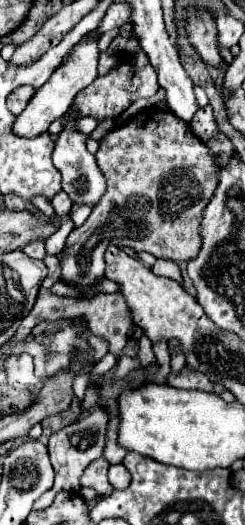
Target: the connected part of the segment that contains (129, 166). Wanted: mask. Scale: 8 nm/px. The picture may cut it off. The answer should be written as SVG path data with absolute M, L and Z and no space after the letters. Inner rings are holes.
M149 106L135 114L125 124L111 130L101 142L95 154L97 164L105 176L107 190L101 200L95 204L91 216L81 228L75 228L65 244L61 260L61 278L79 286L87 286L93 280L101 278L101 260L107 246L115 244L119 248L135 248L137 252L145 250L157 258L187 262L197 254L201 246L199 224L213 190L217 188L217 170L209 156L209 150L201 144L201 140L193 134L189 124L177 118L169 110L161 110L157 106Z

